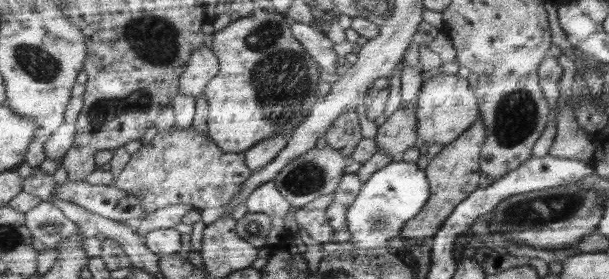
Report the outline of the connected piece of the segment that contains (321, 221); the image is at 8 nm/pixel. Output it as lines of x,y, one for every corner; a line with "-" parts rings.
333,194
324,195
313,203
295,210
298,226
304,228
308,236
321,245
333,242
334,238
335,229
326,220
326,208
330,206
332,199
334,199

